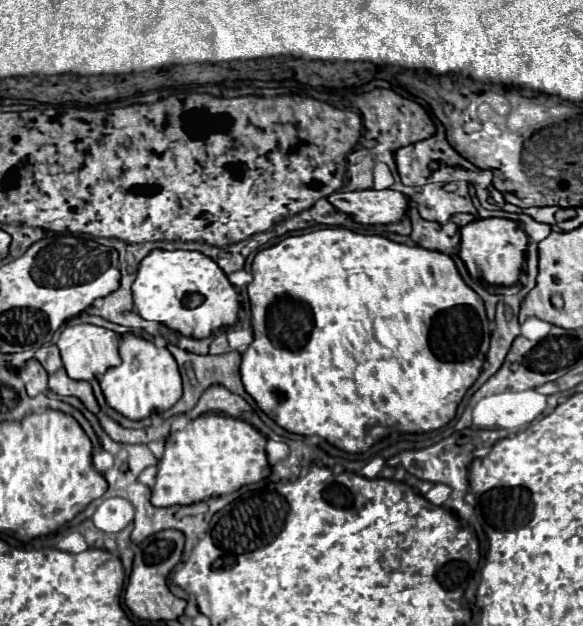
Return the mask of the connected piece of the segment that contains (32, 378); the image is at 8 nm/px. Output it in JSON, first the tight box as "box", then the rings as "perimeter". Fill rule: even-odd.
{"box":[25,359,47,397],"perimeter":[[[29,359],[25,365],[25,379],[27,379],[27,393],[31,397],[47,391],[47,371],[43,369],[43,365],[37,359]]]}

